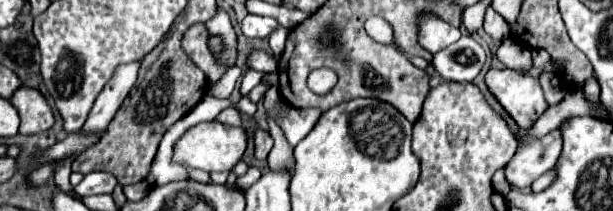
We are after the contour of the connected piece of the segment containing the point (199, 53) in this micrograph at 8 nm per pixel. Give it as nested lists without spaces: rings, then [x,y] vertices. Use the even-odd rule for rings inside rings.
[[[203,23],[201,25],[193,25],[185,33],[185,37],[183,37],[183,49],[195,61],[195,65],[203,69],[203,73],[207,75],[207,79],[211,83],[217,83],[223,77],[225,69],[215,63],[215,57],[207,49],[207,29],[205,29]]]

